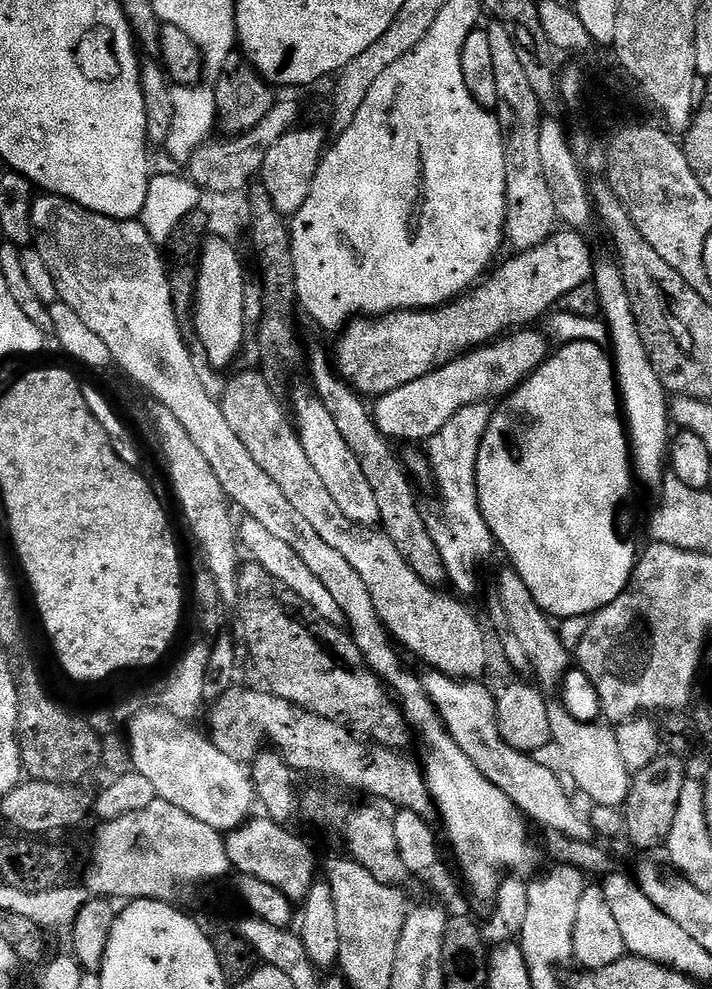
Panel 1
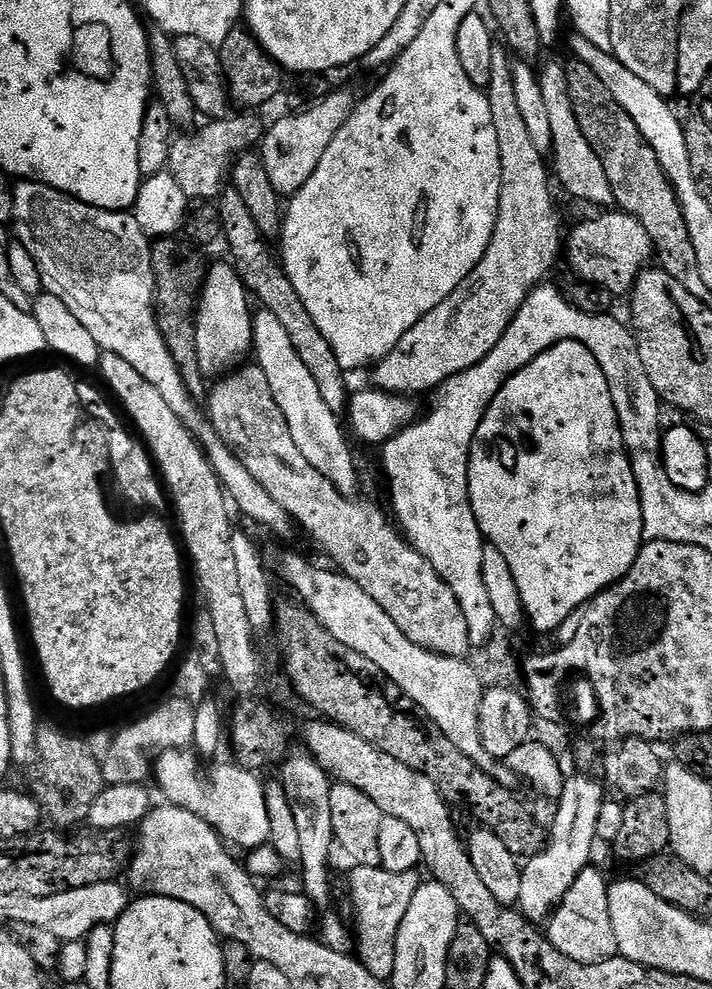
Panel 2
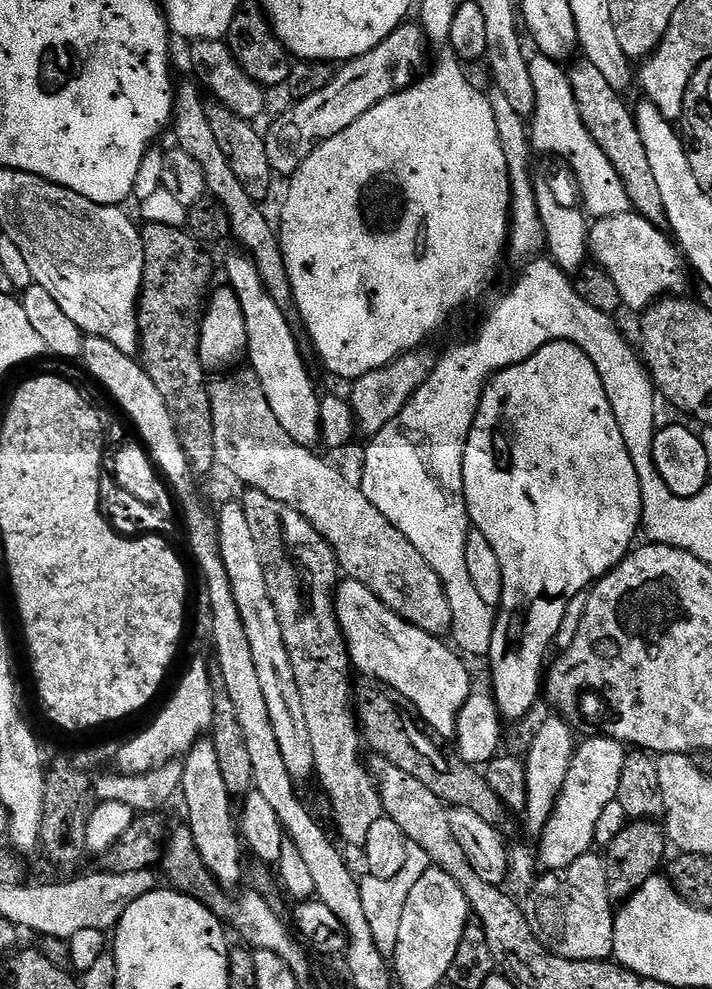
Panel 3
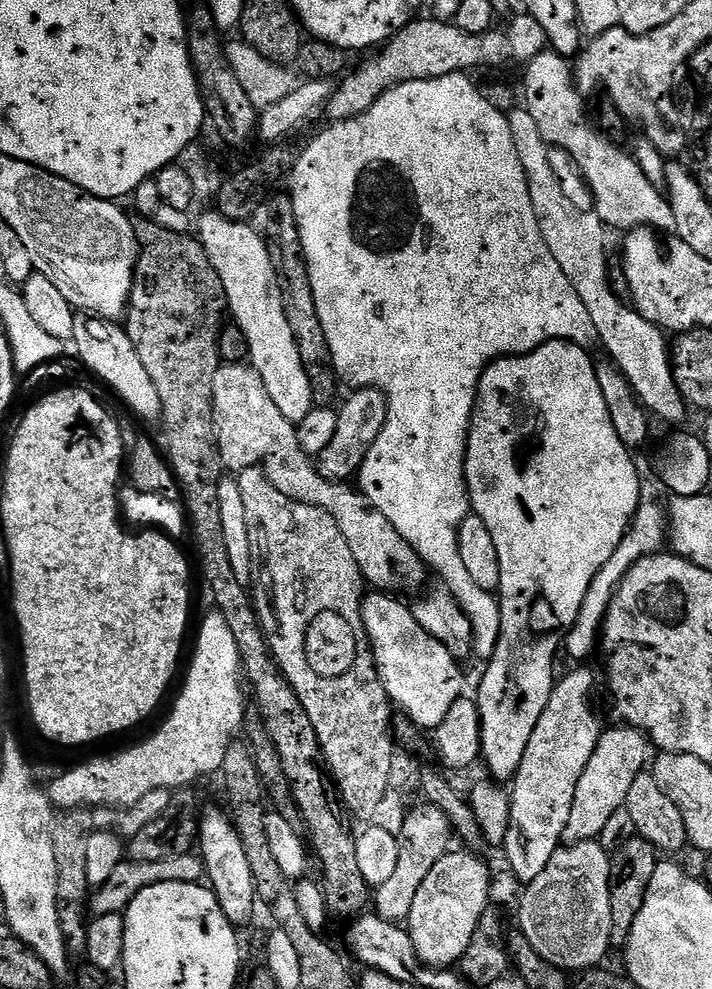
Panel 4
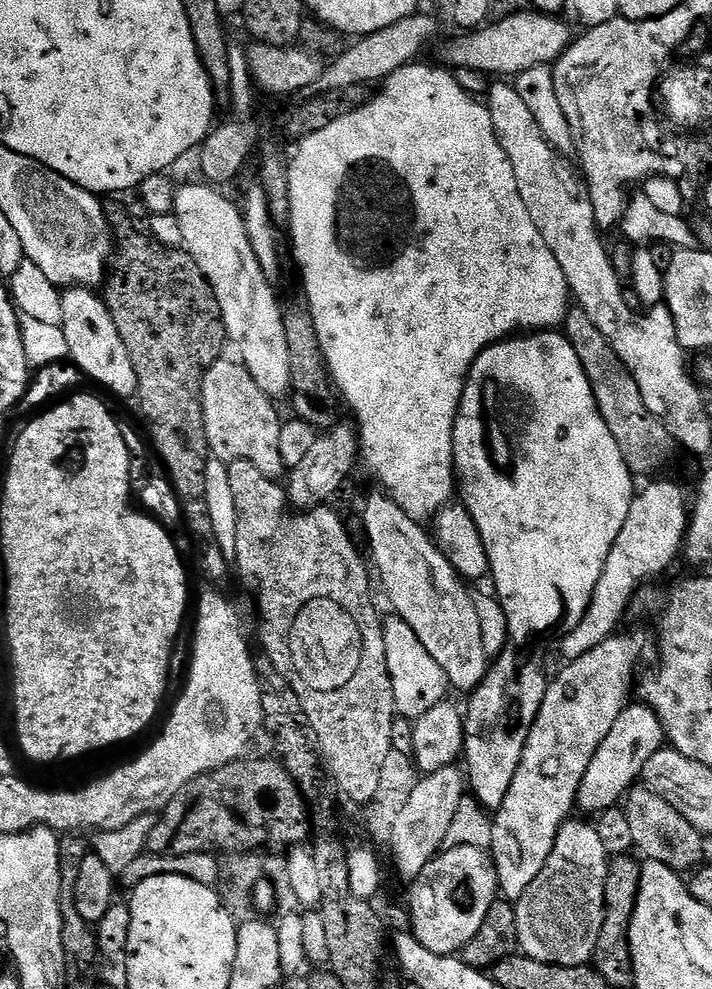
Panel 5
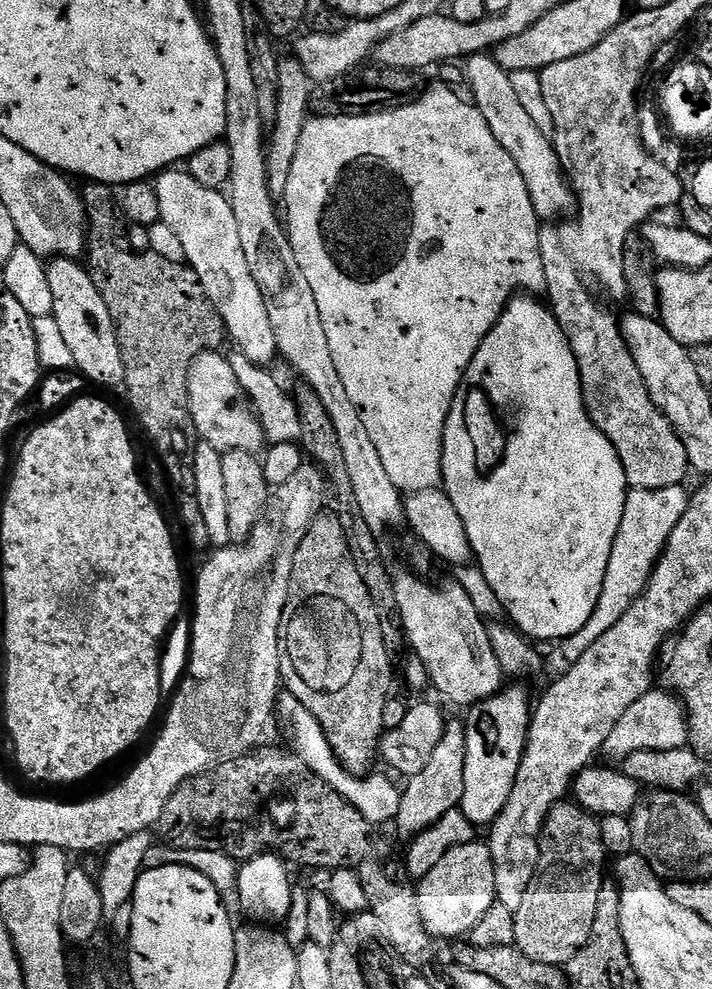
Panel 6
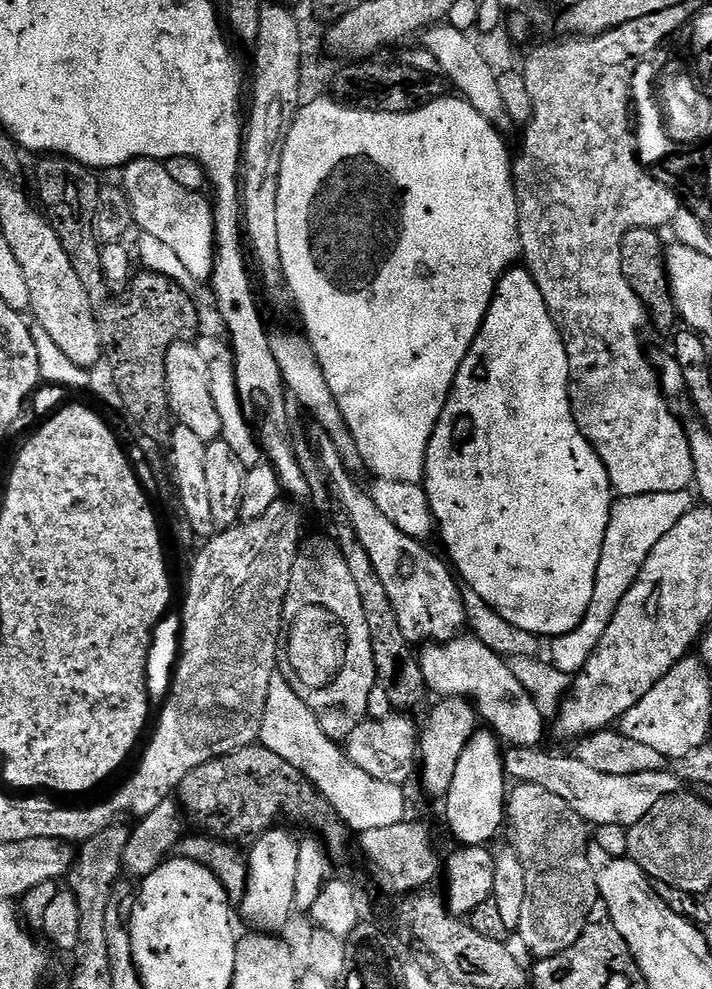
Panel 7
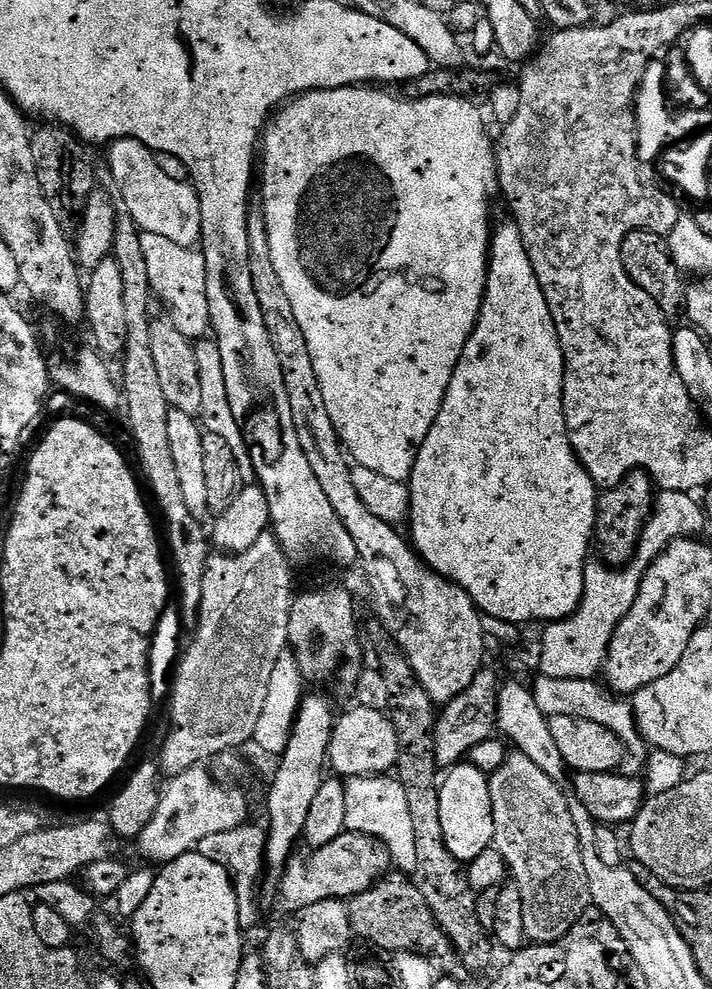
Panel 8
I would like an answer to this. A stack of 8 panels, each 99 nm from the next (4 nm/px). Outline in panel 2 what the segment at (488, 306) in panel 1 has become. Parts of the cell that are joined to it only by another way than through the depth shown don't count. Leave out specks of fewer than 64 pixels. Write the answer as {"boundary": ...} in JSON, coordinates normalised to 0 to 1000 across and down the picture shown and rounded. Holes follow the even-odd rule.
{"boundary":[[[854,212],[850,218],[837,218],[833,222],[820,222],[803,236],[798,235],[795,247],[803,250],[803,260],[798,267],[810,275],[822,287],[838,287],[858,295],[861,300],[881,300],[892,289],[900,275],[912,270],[910,262],[919,259],[913,237],[896,224],[893,219],[869,212]]]}

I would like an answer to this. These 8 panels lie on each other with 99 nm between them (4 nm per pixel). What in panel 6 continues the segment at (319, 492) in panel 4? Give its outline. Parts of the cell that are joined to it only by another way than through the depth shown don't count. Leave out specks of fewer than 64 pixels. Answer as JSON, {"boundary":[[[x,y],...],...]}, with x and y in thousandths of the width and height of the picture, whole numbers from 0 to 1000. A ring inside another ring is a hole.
{"boundary":[[[308,355],[287,356],[270,367],[264,375],[264,405],[267,406],[267,419],[275,432],[275,441],[282,446],[294,448],[310,459],[340,455],[355,459],[364,458],[364,453],[372,452],[374,446],[369,433],[355,418],[350,405],[346,403],[340,390],[336,389],[334,382],[330,381],[329,374],[319,359],[308,360]]]}

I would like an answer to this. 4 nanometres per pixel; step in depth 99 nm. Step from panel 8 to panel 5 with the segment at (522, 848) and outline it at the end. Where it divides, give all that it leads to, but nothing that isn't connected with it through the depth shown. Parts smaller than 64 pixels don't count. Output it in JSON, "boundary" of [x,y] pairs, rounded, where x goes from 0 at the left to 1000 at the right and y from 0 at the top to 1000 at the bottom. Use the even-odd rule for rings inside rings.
{"boundary":[[[801,827],[784,839],[778,859],[761,876],[761,884],[739,896],[739,904],[723,911],[729,962],[756,973],[778,977],[831,975],[848,931],[848,897],[857,867],[841,847],[836,832]]]}

